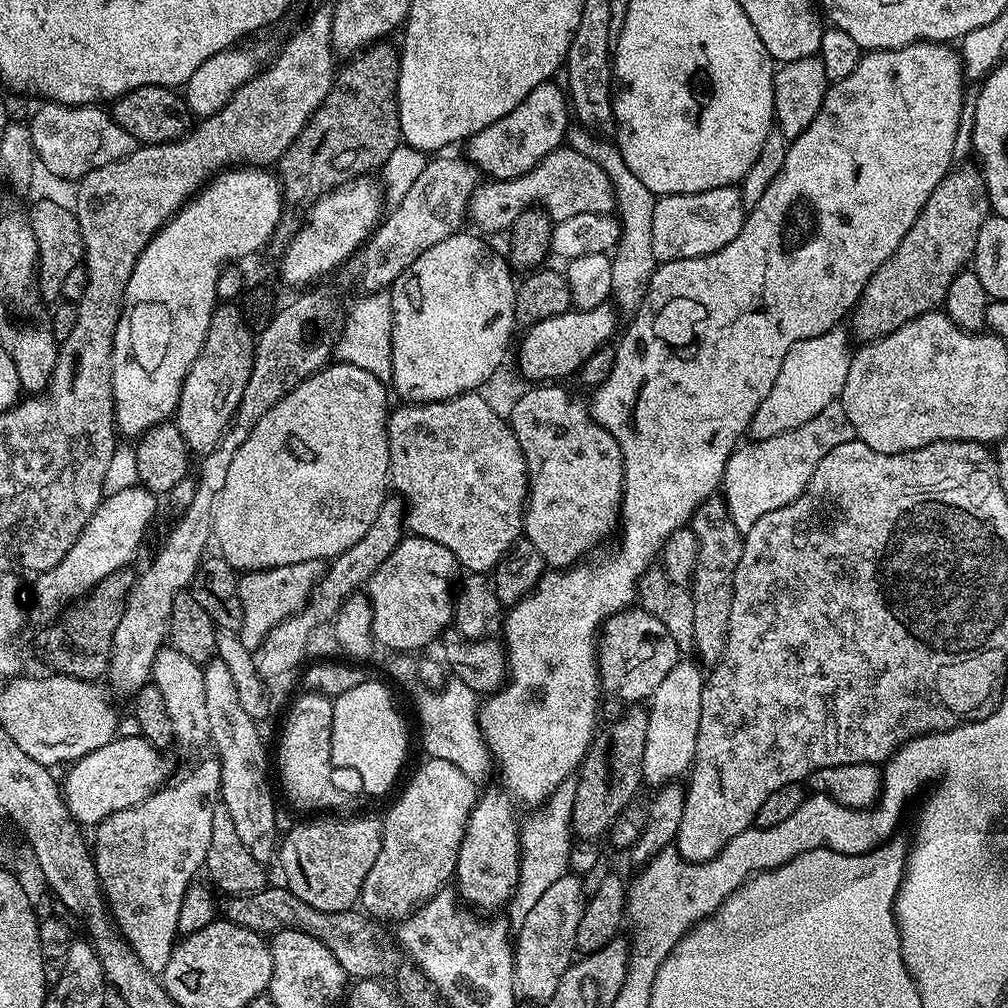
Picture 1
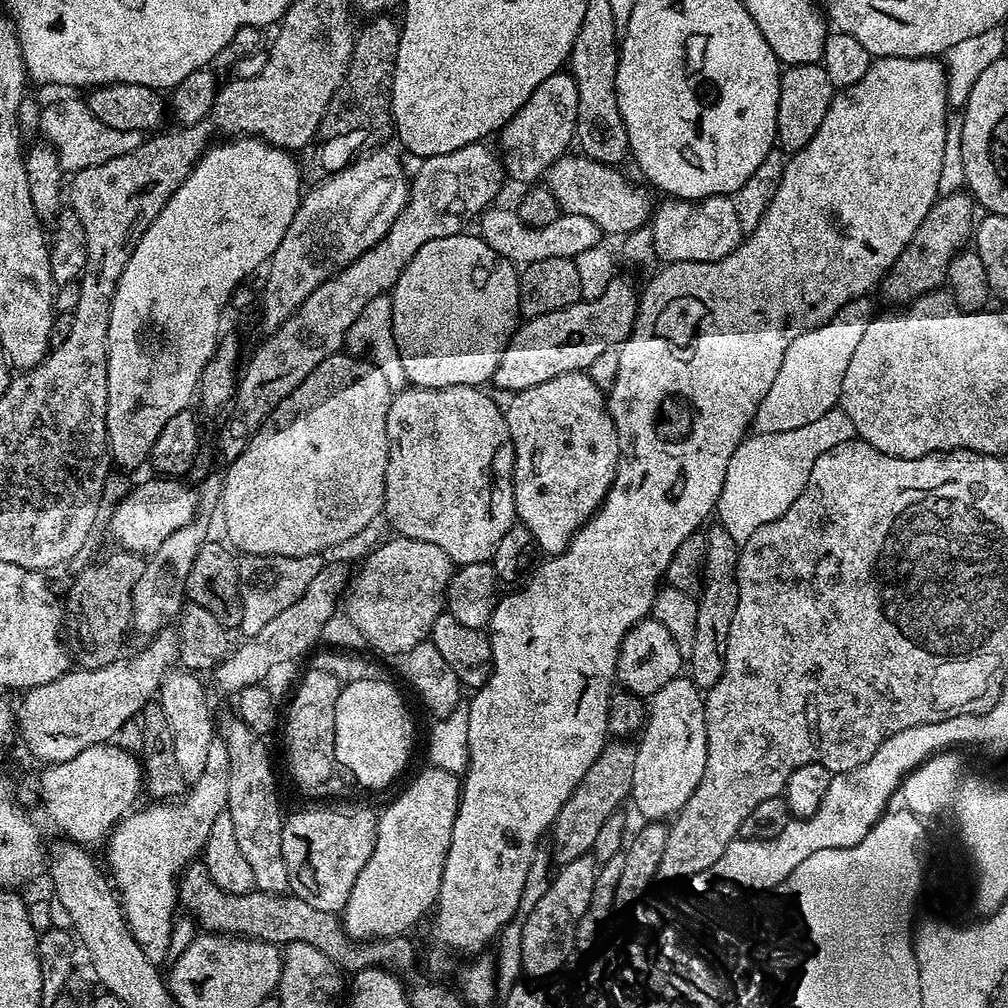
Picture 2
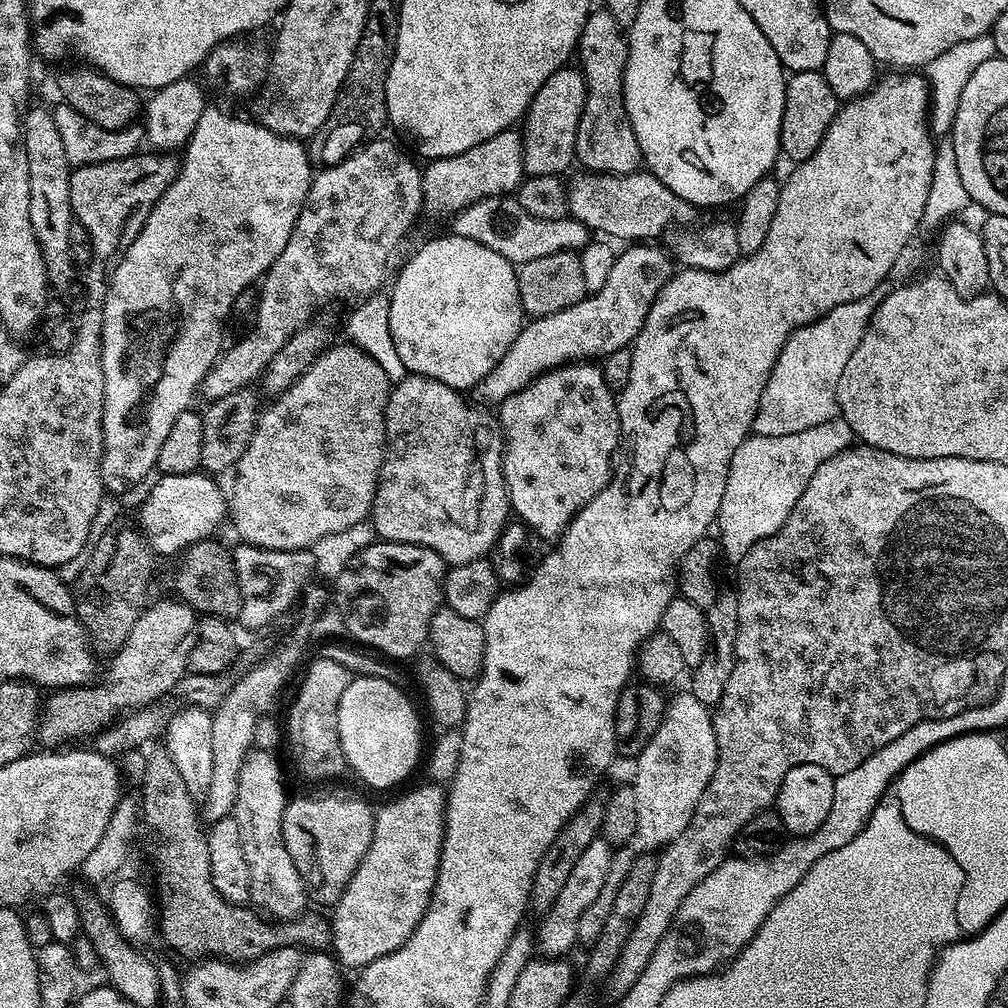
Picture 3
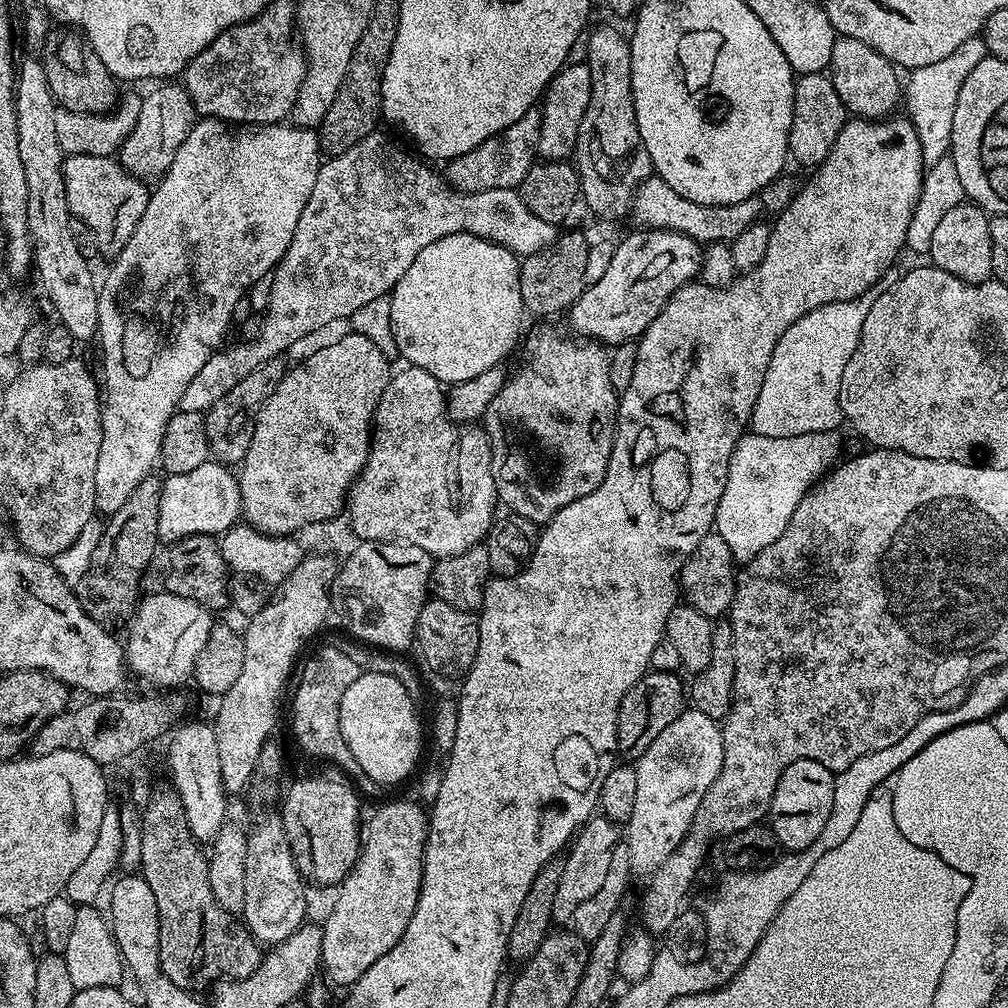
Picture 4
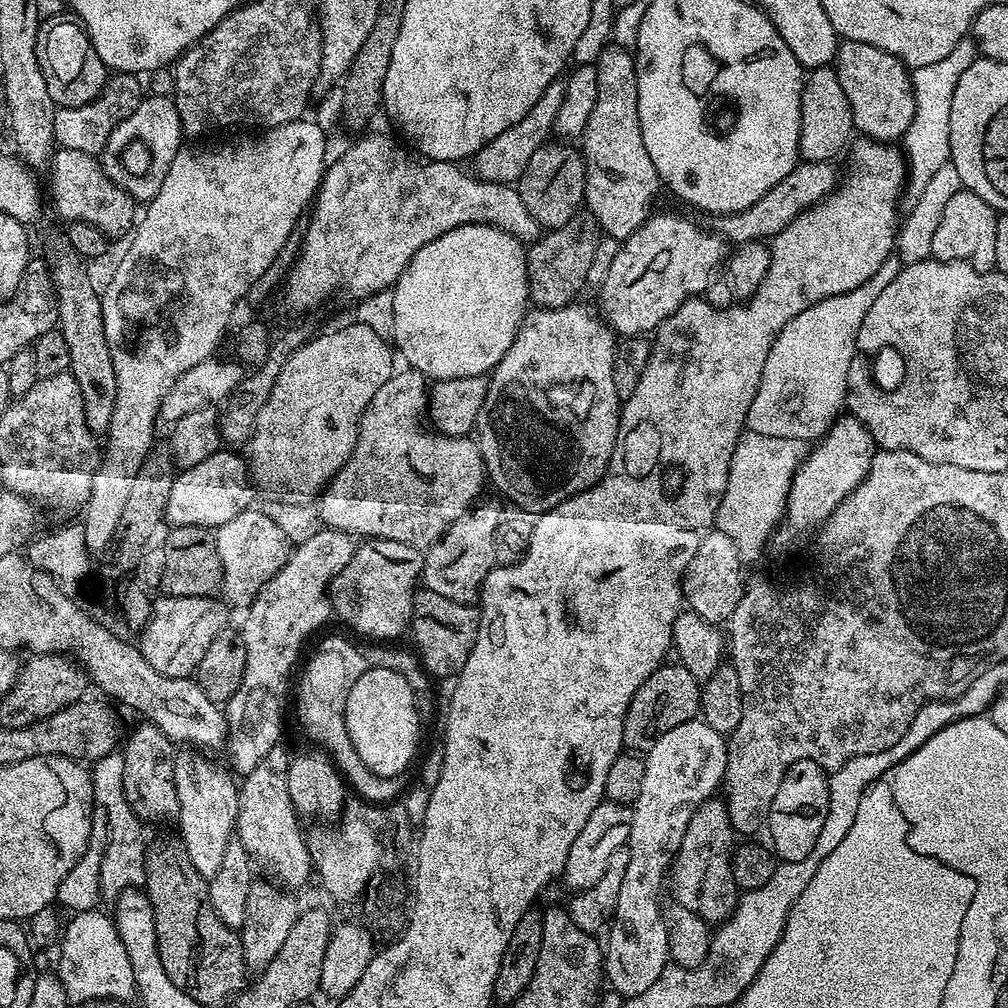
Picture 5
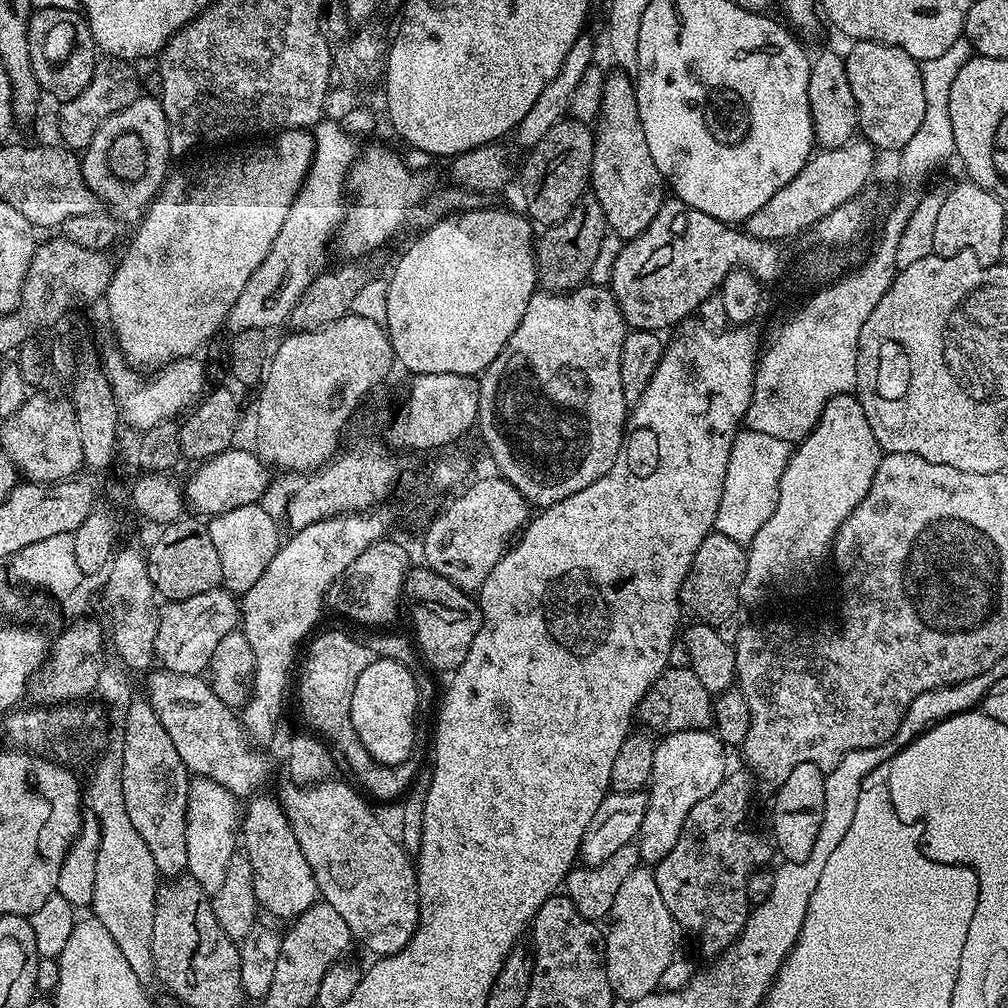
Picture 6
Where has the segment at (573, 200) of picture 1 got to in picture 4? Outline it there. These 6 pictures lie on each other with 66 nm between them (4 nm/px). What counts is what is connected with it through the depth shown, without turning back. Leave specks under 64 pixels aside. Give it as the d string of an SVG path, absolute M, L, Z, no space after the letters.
M653 174L636 189L630 205L630 217L636 223L633 225L641 229L657 228L681 232L701 246L731 242L751 224L759 221L764 216L763 212L779 214L795 198L798 183L796 184L794 177L788 175L781 175L780 179L772 181L760 193L742 202L734 202L730 206L706 206L702 202L690 202L690 198L682 198L678 190L672 189L661 176Z

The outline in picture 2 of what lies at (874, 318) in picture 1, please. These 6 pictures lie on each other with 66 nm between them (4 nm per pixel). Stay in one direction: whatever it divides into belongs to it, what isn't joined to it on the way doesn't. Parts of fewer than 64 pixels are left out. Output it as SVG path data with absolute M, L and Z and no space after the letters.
M967 191L950 192L941 195L926 214L922 226L914 238L902 250L894 266L880 281L879 291L884 291L886 299L892 306L907 306L928 292L935 292L948 279L950 262L969 243L974 232L974 201Z

